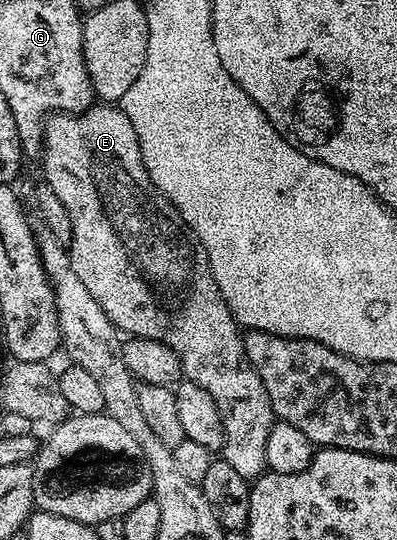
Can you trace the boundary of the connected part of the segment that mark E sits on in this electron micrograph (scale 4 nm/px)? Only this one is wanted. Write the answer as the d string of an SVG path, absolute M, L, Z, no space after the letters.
M111 103L92 104L86 113L53 113L43 126L42 161L43 173L47 176L44 177L45 183L53 191L53 195L57 195L57 199L61 199L61 204L64 205L65 211L69 211L69 219L73 223L73 239L69 252L73 271L77 271L77 279L81 279L81 283L85 283L89 295L93 295L93 299L97 299L101 311L105 311L105 315L115 324L115 328L119 330L120 334L157 339L165 342L173 350L183 368L183 377L205 387L205 391L209 391L209 395L213 395L213 403L217 403L217 411L221 411L221 419L225 427L225 443L221 450L222 460L227 461L229 467L233 467L233 471L237 471L237 475L242 477L254 479L263 476L267 469L265 443L269 443L269 431L277 420L271 409L269 395L265 391L265 383L261 383L261 375L257 375L253 363L249 363L249 359L245 355L241 326L235 320L230 307L225 303L225 299L217 287L217 279L213 279L213 271L205 247L197 239L197 235L188 230L185 219L181 219L179 212L171 206L169 198L153 183L143 162L137 131L133 131L133 123L129 123L122 108Z

